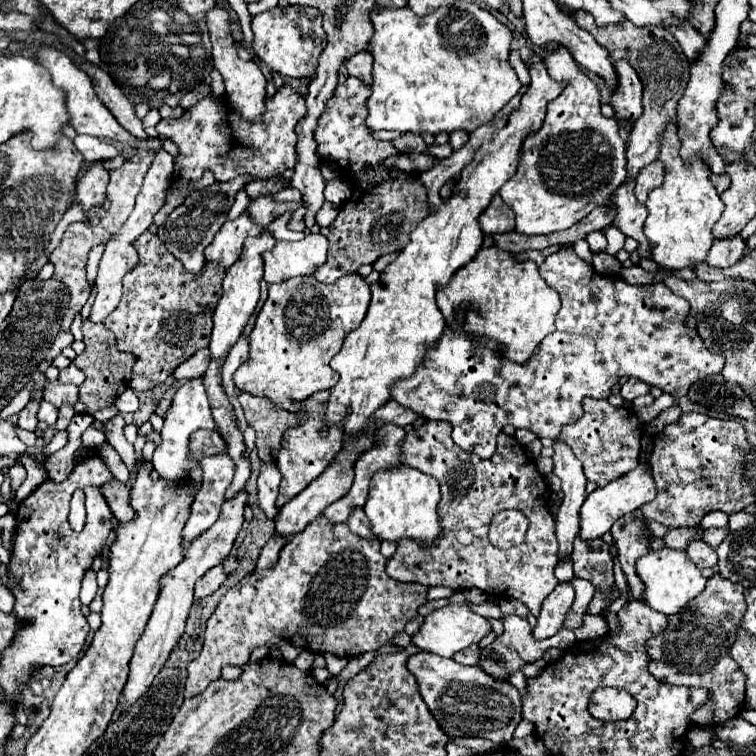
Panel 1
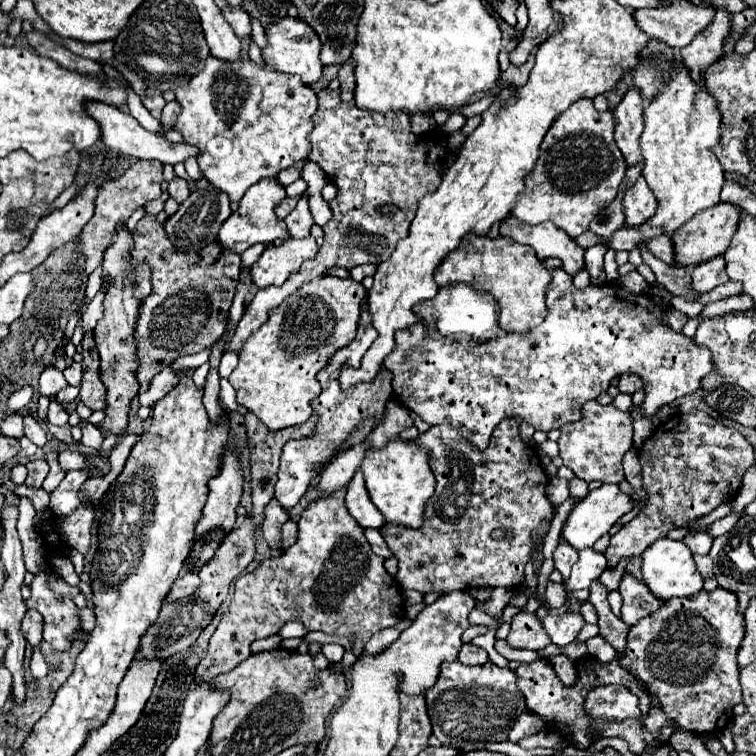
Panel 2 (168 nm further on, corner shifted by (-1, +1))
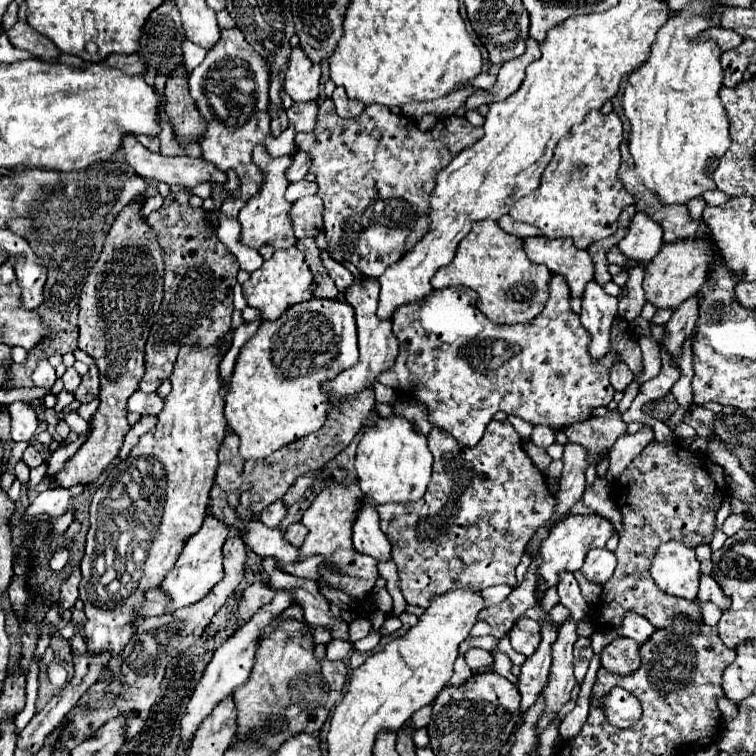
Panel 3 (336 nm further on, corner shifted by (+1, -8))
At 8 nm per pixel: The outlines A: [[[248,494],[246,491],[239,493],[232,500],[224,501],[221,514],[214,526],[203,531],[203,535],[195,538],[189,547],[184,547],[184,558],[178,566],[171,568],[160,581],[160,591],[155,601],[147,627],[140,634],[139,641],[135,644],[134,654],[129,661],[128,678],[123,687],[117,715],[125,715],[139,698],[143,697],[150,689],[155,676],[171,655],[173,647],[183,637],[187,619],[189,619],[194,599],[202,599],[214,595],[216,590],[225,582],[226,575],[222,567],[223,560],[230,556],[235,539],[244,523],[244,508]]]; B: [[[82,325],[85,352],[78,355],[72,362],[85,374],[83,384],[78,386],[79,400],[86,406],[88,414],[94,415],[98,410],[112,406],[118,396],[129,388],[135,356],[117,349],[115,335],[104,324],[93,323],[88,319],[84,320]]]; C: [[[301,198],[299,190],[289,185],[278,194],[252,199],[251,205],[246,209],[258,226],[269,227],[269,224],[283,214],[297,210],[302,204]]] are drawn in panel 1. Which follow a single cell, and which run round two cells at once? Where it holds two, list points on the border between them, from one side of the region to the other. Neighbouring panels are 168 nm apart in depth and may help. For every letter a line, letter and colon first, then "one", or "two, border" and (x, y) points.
A: two, border (221, 565), (218, 564), (211, 567), (194, 584), (194, 598)
B: one
C: two, border (272, 195), (277, 201), (300, 201)

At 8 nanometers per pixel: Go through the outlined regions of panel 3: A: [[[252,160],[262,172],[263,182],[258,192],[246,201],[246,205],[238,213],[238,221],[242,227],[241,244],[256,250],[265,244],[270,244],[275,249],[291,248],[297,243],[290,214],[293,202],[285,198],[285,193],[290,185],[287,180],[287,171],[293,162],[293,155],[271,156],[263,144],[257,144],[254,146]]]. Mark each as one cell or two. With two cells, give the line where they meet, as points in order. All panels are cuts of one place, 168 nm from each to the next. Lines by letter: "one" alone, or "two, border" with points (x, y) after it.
A: one

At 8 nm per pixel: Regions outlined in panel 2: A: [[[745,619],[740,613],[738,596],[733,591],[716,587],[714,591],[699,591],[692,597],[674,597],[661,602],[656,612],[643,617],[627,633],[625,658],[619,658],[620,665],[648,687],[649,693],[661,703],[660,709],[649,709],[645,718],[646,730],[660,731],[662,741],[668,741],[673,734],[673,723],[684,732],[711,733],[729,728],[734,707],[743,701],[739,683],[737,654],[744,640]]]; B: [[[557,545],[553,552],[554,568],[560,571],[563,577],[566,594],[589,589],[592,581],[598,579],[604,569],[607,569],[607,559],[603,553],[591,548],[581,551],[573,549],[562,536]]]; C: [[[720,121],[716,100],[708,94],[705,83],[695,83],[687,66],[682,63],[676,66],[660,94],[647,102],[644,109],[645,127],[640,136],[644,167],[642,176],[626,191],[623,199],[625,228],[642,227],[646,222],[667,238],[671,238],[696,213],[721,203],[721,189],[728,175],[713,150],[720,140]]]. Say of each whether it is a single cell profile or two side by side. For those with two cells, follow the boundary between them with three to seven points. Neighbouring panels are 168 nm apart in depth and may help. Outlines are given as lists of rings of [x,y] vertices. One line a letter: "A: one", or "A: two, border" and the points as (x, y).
A: one
B: two, border (579, 551), (577, 553), (578, 558), (570, 567), (568, 578), (564, 582)
C: two, border (643, 175), (647, 186), (656, 199), (655, 210), (644, 221)

